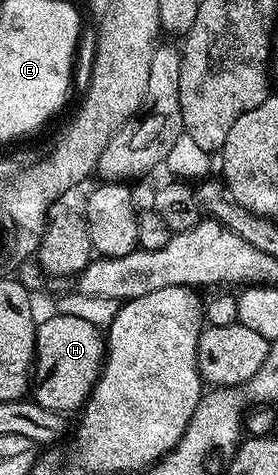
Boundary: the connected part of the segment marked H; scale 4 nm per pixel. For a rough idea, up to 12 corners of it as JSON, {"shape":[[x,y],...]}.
{"shape":[[78,317],[38,324],[32,399],[77,413],[104,371],[103,329]]}

